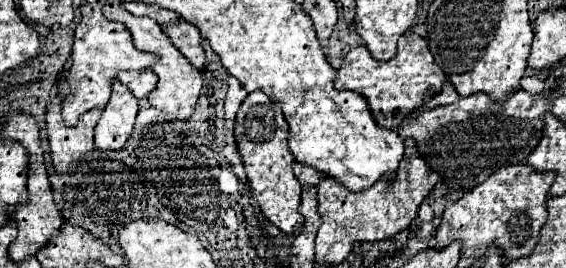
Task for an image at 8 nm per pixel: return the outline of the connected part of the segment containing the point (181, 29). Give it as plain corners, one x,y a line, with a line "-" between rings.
179,20
175,24
161,24
163,32
173,40
173,44
179,48
179,52
197,68
203,70
205,66
205,52
201,48
201,34
197,28
185,20

